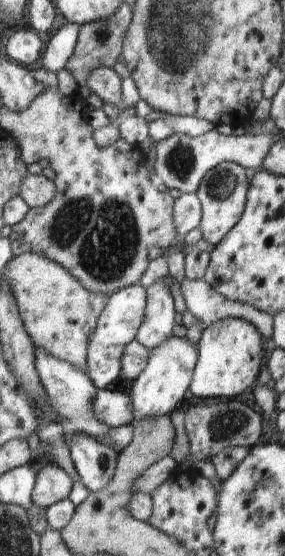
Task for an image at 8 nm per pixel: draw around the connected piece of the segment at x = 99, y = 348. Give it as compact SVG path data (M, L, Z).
M136 283L121 288L106 298L106 304L97 320L96 328L89 338L87 348L87 375L97 389L105 389L120 376L120 359L129 342L135 339L144 320L147 298L145 288Z

